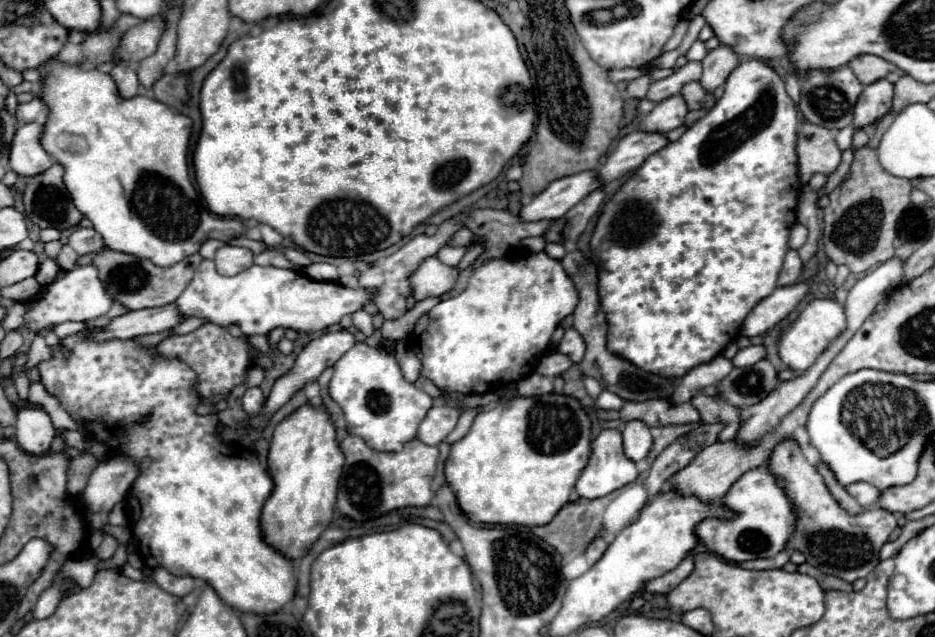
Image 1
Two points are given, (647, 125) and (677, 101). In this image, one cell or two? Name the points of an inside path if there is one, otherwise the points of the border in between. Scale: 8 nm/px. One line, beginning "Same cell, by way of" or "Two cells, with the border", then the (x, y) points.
Same cell, by way of (663, 116)

